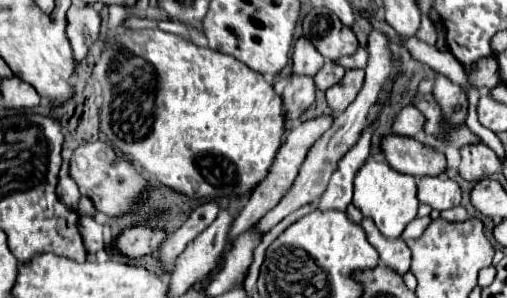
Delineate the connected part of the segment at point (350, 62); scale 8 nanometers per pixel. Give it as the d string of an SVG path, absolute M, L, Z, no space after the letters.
M358 48L358 52L354 56L342 58L342 60L338 60L338 64L342 64L344 68L364 68L366 66L366 58L368 58L366 48Z

